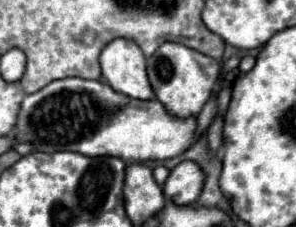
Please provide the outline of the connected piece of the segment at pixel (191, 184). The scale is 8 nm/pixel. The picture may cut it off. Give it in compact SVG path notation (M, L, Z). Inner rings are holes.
M183 161L169 173L163 185L163 195L169 203L193 205L201 195L203 179L205 173L193 161Z

